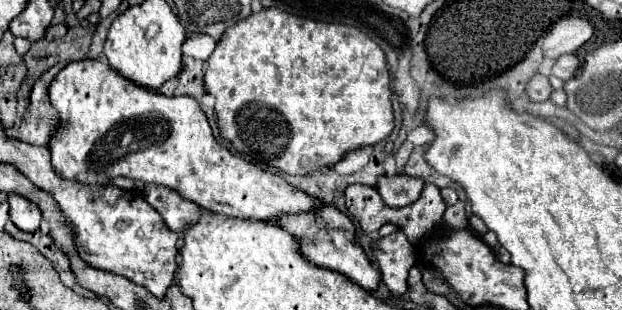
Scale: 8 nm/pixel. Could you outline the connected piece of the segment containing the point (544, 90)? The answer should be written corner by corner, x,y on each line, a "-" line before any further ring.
535,74
535,76
529,80
527,88
525,88
527,96
529,96
533,102
543,102
543,100
547,100
549,94
551,94
551,90
553,90
553,88
551,88
551,84
549,84
549,78
543,76
543,74

